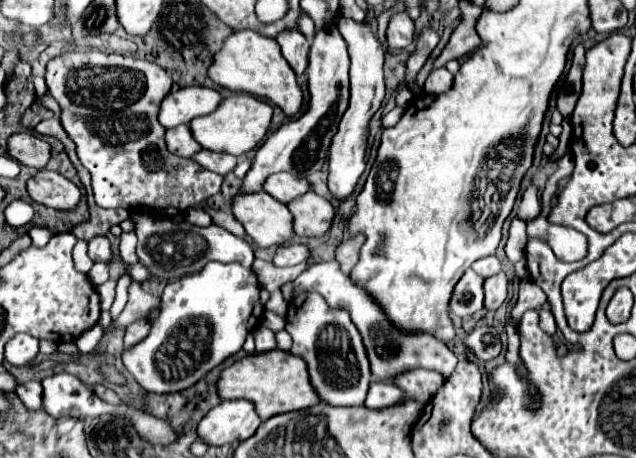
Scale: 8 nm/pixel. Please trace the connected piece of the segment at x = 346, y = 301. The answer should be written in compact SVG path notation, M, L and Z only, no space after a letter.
M336 260L314 264L308 270L304 270L294 282L282 286L282 294L286 300L298 296L300 292L318 292L320 296L326 298L330 308L344 308L350 314L352 322L358 326L358 332L362 334L362 342L366 346L366 354L370 362L370 372L378 380L394 378L394 374L402 374L402 370L414 370L414 368L432 368L442 372L444 378L448 378L458 362L458 358L450 352L450 348L444 342L436 340L432 334L406 332L394 326L386 316L386 312L382 310L382 306L378 306L378 302L374 302L374 298L370 298L366 290L354 286L354 282L350 282L350 276L342 274L340 264Z

